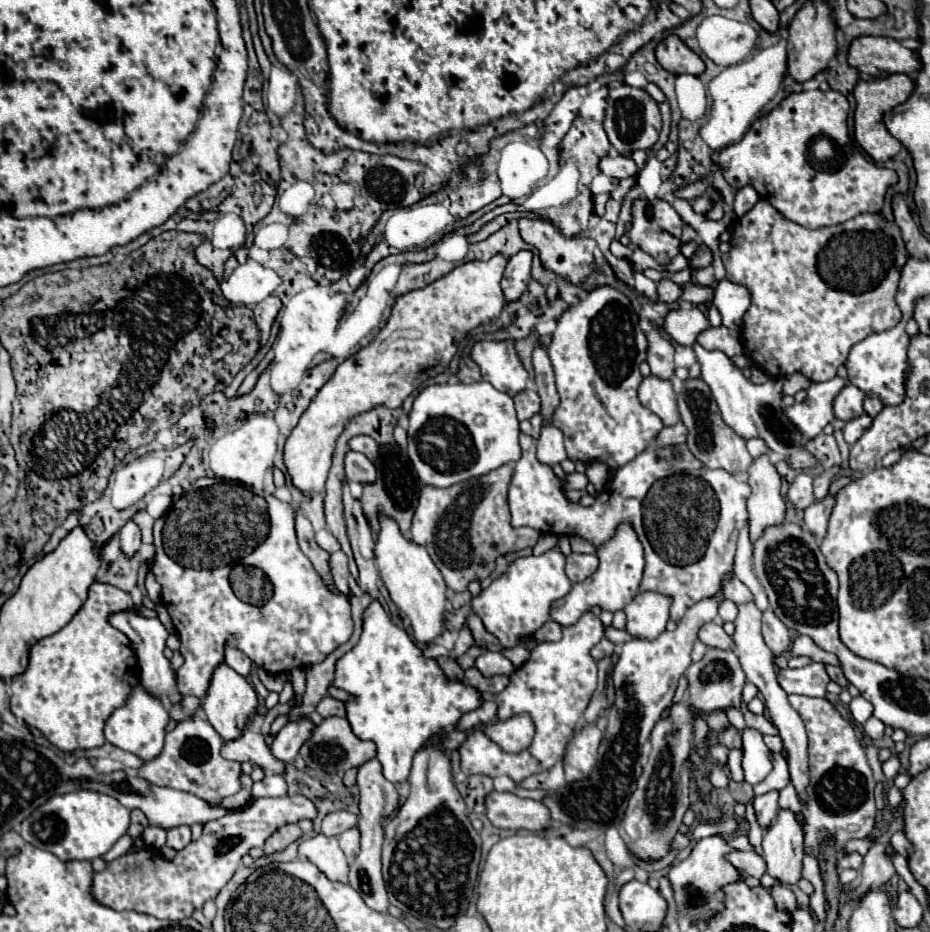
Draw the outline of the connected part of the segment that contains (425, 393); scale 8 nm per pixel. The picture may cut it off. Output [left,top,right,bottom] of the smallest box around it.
[409,383,521,487]

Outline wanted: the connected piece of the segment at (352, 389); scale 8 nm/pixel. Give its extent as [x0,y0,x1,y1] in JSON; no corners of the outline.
[285,253,507,497]

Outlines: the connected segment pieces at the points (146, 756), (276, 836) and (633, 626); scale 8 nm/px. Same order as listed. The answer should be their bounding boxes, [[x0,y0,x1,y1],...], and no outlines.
[[105,681,169,761],[263,823,301,853],[625,591,671,639]]

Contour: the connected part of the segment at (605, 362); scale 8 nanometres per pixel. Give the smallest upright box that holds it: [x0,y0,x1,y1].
[549,285,663,469]

